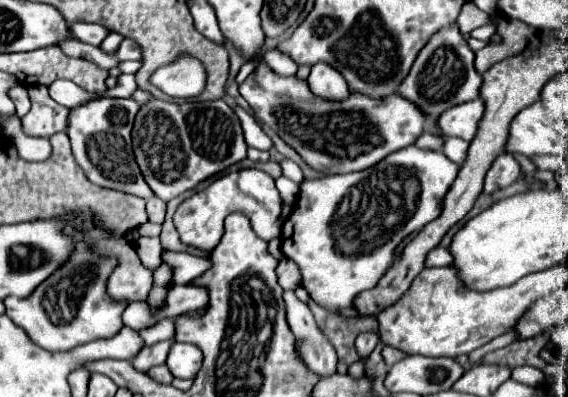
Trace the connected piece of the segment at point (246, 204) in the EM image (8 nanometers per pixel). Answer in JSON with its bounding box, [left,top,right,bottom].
[177,168,283,252]

